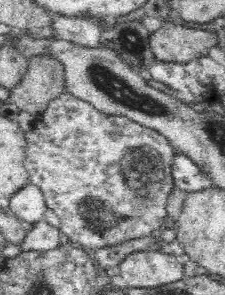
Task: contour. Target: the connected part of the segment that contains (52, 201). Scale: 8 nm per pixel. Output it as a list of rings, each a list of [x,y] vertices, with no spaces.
[[[66,90],[59,92],[55,97],[52,97],[43,110],[37,115],[33,122],[35,126],[27,132],[27,154],[24,161],[26,170],[28,171],[29,184],[33,184],[36,188],[39,188],[43,198],[45,199],[45,206],[47,209],[52,210],[59,221],[61,222],[59,230],[63,234],[64,238],[68,239],[74,244],[78,244],[84,248],[90,248],[92,246],[98,246],[100,248],[124,243],[125,241],[134,237],[144,237],[146,235],[152,235],[156,240],[155,246],[152,248],[171,255],[171,252],[177,254],[176,259],[179,264],[184,264],[190,256],[183,252],[181,243],[177,240],[176,232],[179,228],[175,224],[175,220],[165,220],[165,214],[167,214],[166,204],[173,204],[173,200],[169,200],[168,195],[173,189],[172,179],[172,164],[175,162],[175,154],[173,154],[172,147],[168,144],[167,139],[163,135],[151,130],[139,123],[124,116],[111,116],[99,112],[91,103],[85,102]]]

